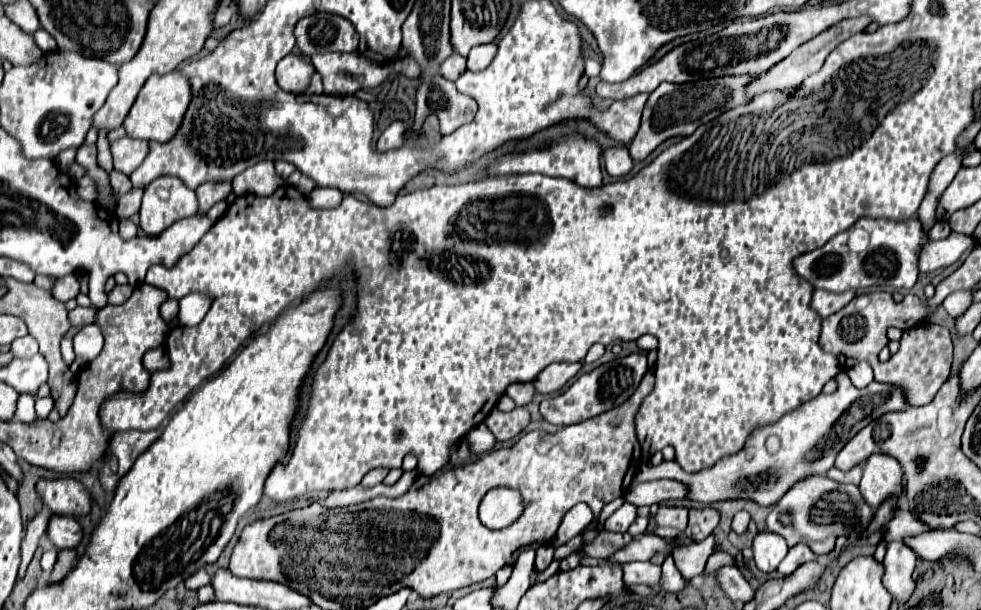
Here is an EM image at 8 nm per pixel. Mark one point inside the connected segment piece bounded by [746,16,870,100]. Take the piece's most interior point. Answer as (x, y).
(809, 57)

